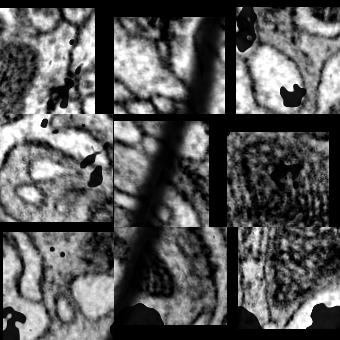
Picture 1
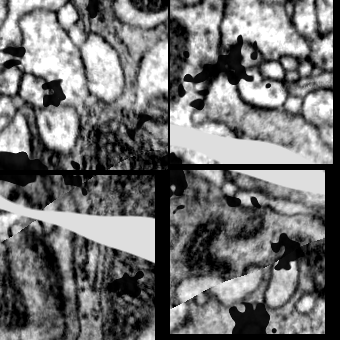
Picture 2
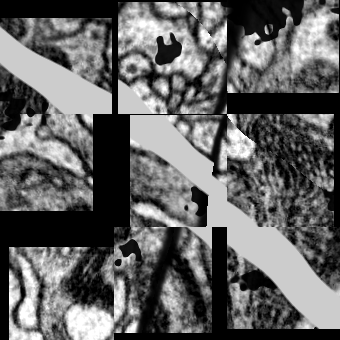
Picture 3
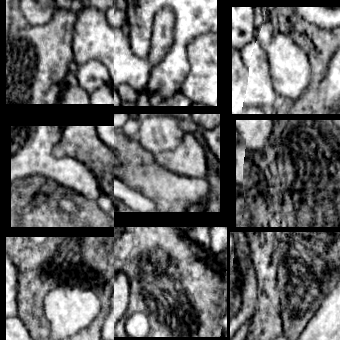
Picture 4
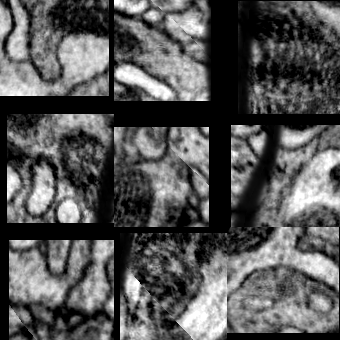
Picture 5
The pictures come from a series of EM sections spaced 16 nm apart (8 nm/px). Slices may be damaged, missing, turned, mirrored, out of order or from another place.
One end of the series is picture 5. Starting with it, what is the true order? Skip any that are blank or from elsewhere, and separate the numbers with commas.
5, 4, 3, 2, 1

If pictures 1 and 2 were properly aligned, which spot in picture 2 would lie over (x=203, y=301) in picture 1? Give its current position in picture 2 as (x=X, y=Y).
(x=51, y=333)

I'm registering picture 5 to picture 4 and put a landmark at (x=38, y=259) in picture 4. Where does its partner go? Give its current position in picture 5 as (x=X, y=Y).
(x=52, y=4)

